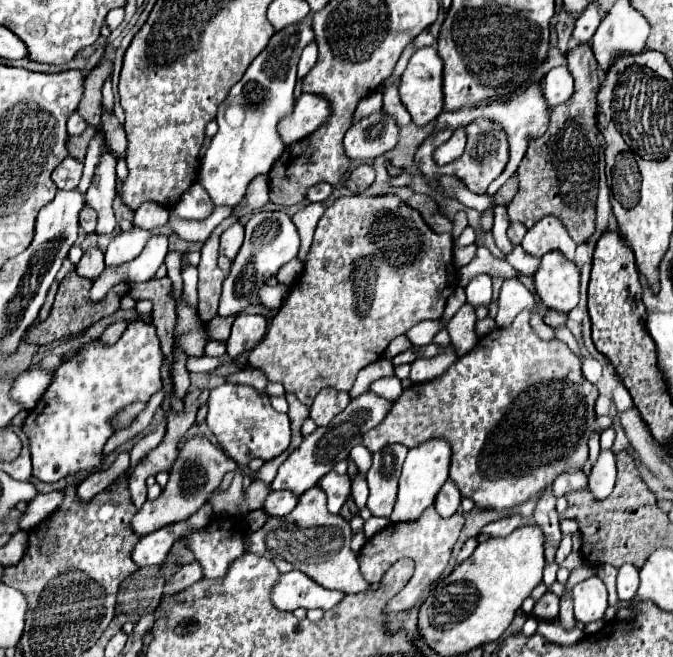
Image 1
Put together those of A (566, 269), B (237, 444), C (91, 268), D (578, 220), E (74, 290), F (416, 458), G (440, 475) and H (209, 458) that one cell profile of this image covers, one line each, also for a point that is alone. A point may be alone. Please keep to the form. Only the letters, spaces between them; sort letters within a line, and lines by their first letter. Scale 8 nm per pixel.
A
B
C
D
E
F G
H

